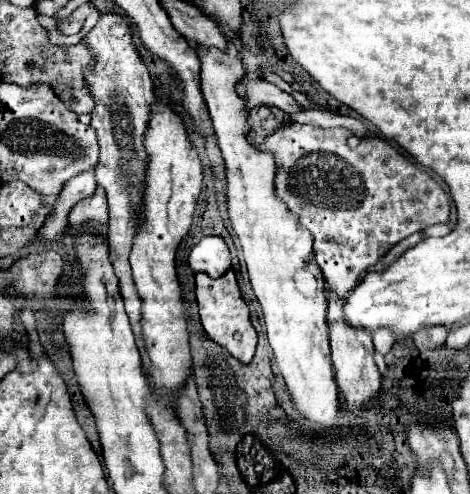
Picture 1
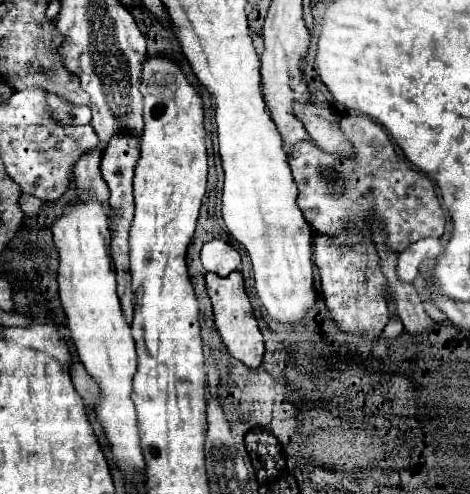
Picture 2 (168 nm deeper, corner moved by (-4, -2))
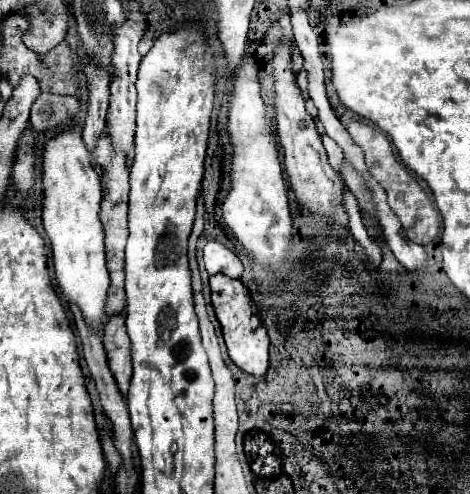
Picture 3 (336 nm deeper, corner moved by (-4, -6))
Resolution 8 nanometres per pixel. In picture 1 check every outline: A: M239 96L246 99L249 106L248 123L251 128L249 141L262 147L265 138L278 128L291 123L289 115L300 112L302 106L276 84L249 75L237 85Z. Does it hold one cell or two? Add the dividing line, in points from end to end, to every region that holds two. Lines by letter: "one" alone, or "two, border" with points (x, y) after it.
A: two, border (250, 108), (259, 103), (265, 103), (279, 107), (289, 114)

